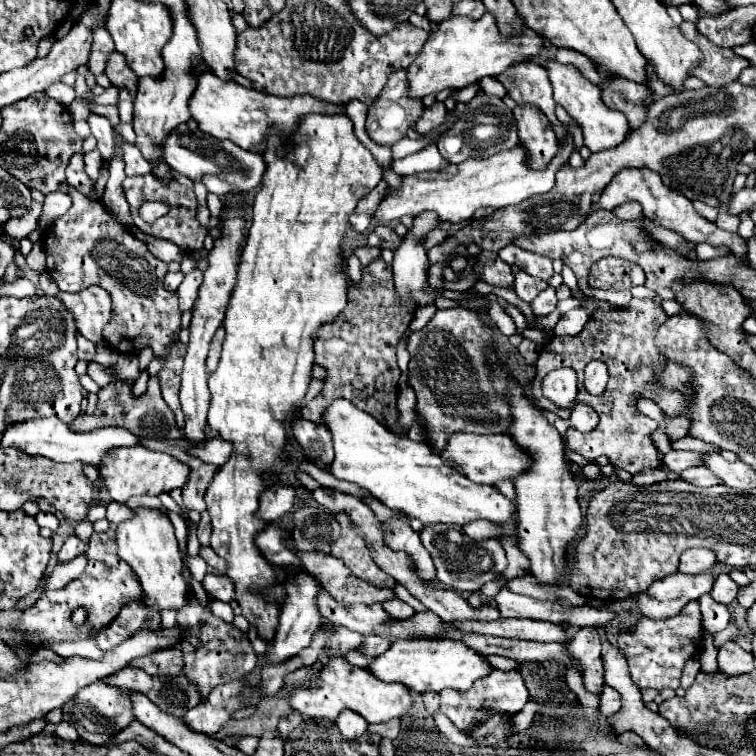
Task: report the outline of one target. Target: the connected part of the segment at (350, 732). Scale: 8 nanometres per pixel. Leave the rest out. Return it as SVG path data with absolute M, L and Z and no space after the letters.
M343 710L343 714L339 714L339 718L335 722L337 722L343 738L347 738L347 740L355 740L363 732L367 732L367 722L363 722L363 718L359 718L359 714L355 714L353 710Z

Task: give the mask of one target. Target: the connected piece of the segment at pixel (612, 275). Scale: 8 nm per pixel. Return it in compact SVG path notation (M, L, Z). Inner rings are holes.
M601 258L591 266L589 274L589 284L597 288L631 288L641 284L643 280L643 270L621 258Z

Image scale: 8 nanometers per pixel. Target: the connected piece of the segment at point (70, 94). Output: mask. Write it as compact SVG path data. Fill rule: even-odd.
M62 82L52 84L44 93L47 97L57 100L65 107L68 107L75 99L74 87Z

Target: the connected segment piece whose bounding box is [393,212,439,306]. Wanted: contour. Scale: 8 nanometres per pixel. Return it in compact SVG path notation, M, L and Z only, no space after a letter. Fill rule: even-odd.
M431 212L419 214L415 218L413 228L407 232L407 236L403 238L403 244L399 246L393 258L393 276L395 276L397 292L403 298L411 296L417 302L417 306L433 302L423 290L427 284L427 272L425 272L427 254L425 254L423 242L425 242L425 234L437 228L437 224L439 224L439 218L435 214Z

